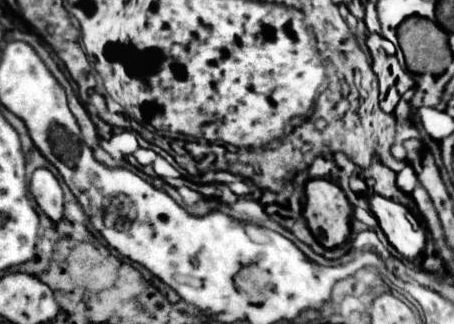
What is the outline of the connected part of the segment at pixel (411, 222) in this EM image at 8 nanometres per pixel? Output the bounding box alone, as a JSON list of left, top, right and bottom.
[369,194,425,262]

